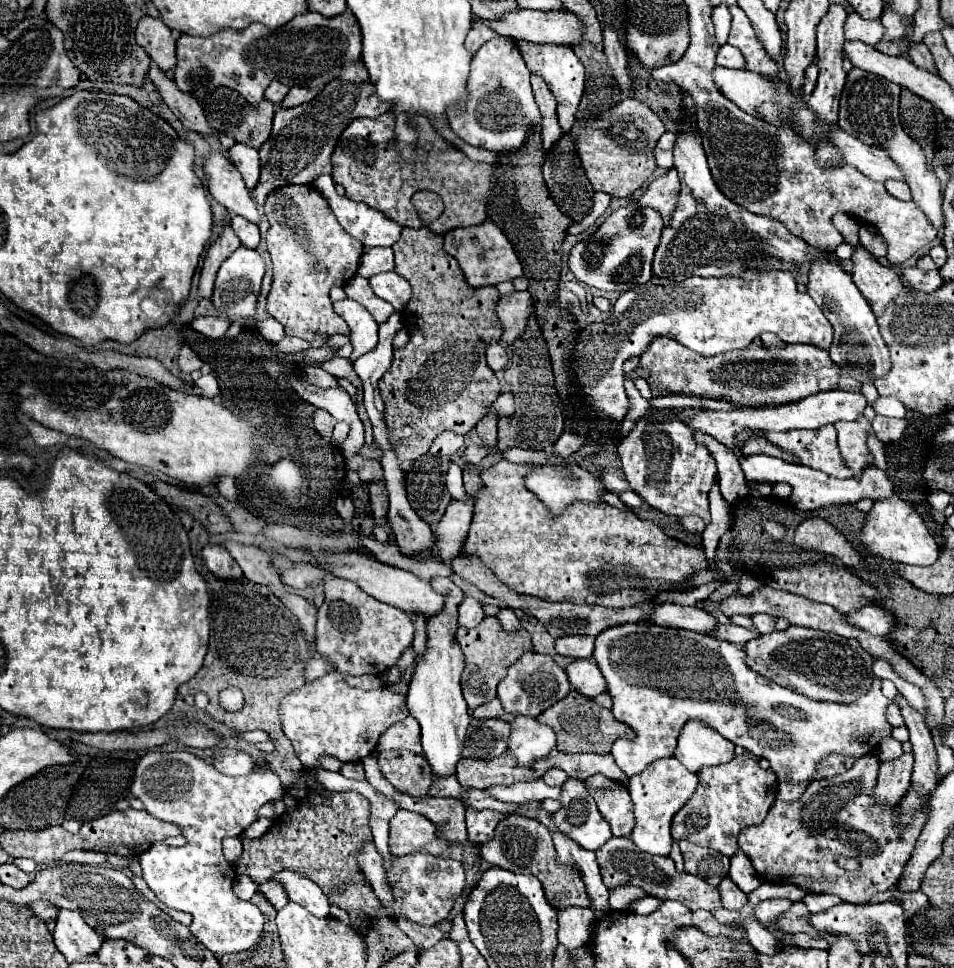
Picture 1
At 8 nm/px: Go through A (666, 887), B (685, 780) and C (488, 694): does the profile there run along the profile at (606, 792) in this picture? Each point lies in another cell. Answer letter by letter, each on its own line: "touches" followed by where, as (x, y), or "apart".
A: touches (621, 836)
B: touches (632, 809)
C: apart

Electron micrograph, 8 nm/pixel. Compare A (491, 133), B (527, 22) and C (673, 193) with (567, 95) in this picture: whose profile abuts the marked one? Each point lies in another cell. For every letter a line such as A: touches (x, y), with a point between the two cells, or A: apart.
A: touches (523, 58)
B: touches (545, 43)
C: apart

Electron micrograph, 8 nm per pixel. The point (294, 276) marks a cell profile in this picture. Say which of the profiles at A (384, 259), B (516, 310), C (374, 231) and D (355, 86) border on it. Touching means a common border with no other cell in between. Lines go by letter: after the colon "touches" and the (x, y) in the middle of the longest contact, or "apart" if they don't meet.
A: touches (360, 260)
B: apart
C: touches (335, 216)
D: touches (282, 186)

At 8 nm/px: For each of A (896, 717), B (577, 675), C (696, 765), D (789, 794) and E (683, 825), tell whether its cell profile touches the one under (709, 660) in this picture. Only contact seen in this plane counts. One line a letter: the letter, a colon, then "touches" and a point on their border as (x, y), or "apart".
A: touches (886, 716)
B: touches (601, 673)
C: touches (705, 724)
D: touches (792, 783)
E: touches (774, 775)

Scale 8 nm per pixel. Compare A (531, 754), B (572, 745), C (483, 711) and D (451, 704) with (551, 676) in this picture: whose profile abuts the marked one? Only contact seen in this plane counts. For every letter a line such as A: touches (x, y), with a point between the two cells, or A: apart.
A: touches (527, 715)
B: touches (553, 703)
C: touches (503, 707)
D: apart

